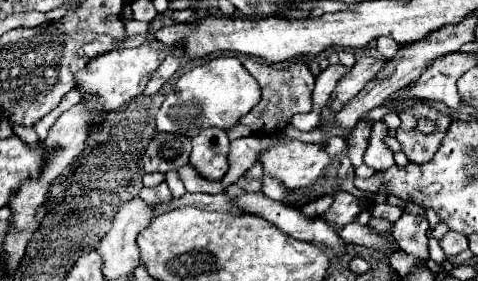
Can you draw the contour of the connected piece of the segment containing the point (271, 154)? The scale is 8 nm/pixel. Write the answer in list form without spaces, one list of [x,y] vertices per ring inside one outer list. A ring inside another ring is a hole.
[[[289,139],[277,143],[261,153],[263,171],[281,179],[291,189],[305,189],[319,181],[319,177],[333,165],[319,143],[303,143]]]

